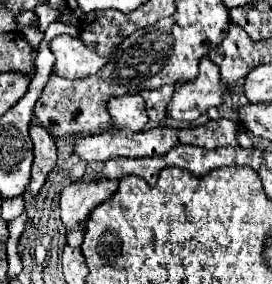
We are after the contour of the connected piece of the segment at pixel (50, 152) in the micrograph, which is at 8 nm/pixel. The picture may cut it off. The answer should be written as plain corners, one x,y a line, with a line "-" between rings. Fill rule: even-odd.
32,122
30,126
30,136
34,142
34,164
32,164
32,178
30,178
28,190
34,196
38,196
46,176
56,166
56,142
44,128
36,126
36,122

